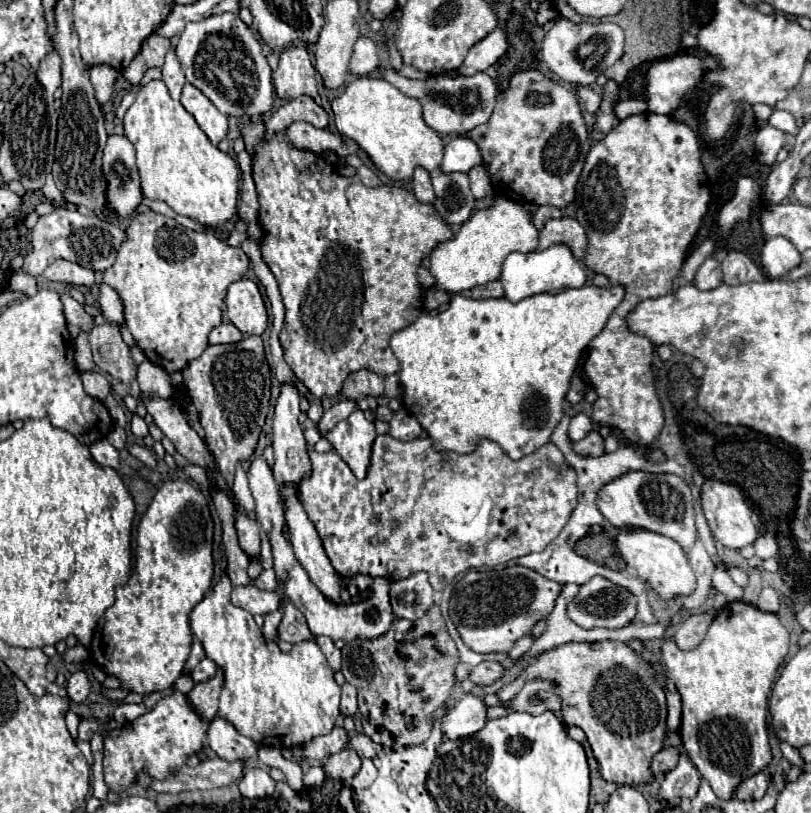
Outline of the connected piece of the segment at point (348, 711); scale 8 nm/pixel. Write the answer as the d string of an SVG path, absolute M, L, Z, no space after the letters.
M347 690L347 694L345 692L341 694L341 714L343 716L355 716L357 714L357 698L355 698L355 694L349 696L349 690Z

